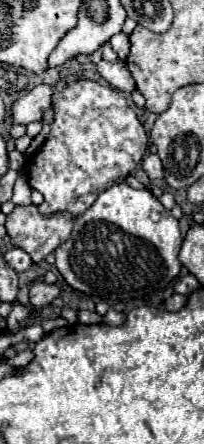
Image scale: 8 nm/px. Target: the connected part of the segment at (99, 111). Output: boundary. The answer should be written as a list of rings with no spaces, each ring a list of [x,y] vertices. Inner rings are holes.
[[[77,80],[69,84],[53,104],[55,120],[51,126],[51,138],[45,142],[43,150],[33,156],[29,164],[29,182],[35,182],[35,190],[43,194],[43,204],[39,206],[41,216],[51,216],[57,212],[69,212],[73,218],[81,216],[91,204],[97,200],[97,196],[111,188],[117,182],[123,182],[127,174],[131,174],[139,162],[143,160],[143,154],[147,152],[147,134],[137,120],[137,114],[131,110],[127,100],[111,86],[103,86],[91,80]]]

